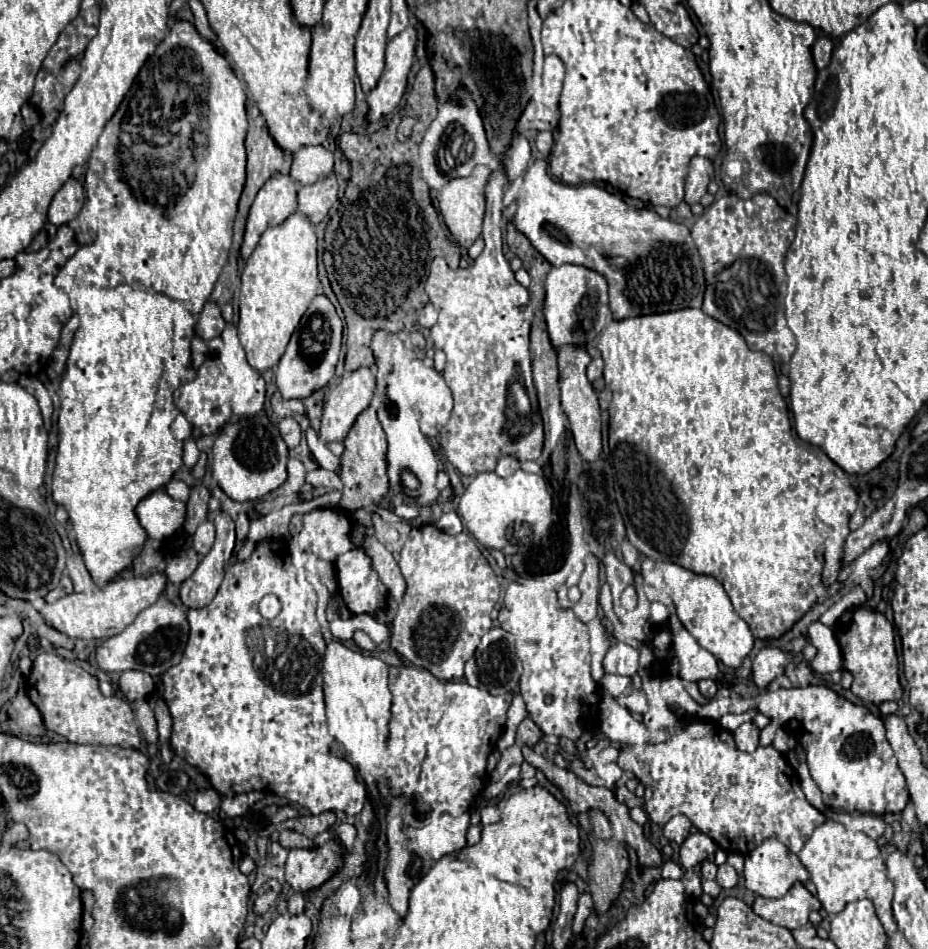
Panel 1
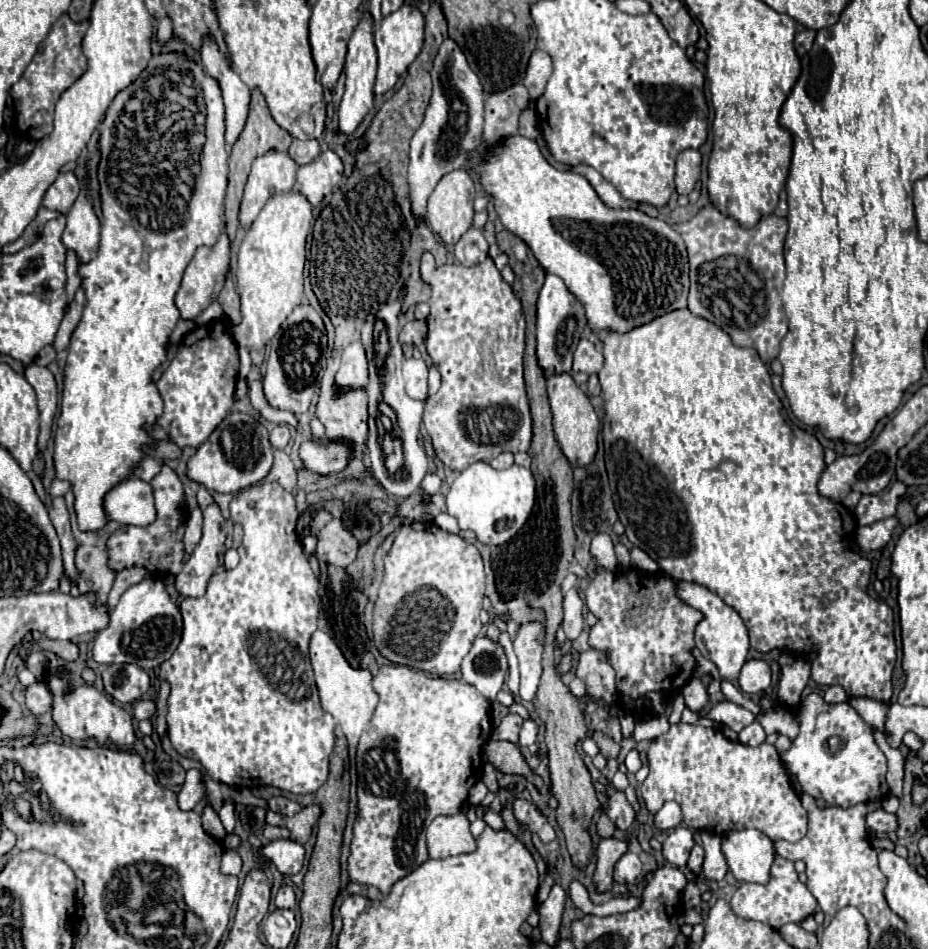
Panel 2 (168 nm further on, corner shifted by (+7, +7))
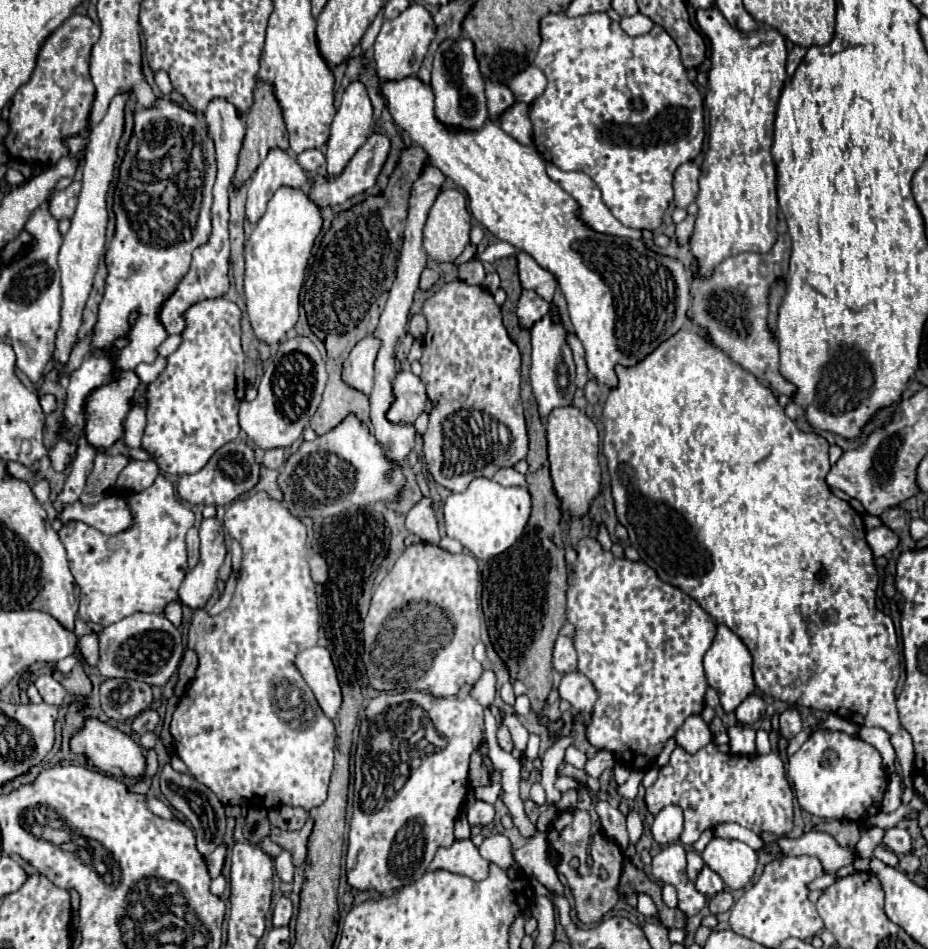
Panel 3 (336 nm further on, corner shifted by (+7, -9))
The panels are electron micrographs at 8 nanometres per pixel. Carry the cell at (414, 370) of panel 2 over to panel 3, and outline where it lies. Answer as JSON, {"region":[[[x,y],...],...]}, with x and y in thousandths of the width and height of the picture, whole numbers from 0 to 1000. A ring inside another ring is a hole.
{"region":[[[429,392],[427,398],[422,400],[422,409],[425,409],[427,421],[416,436],[418,443],[422,443],[422,445],[446,445],[453,438],[453,434],[459,430],[459,424],[461,424],[459,409],[457,409],[455,400],[450,396],[446,396],[444,392]]]}

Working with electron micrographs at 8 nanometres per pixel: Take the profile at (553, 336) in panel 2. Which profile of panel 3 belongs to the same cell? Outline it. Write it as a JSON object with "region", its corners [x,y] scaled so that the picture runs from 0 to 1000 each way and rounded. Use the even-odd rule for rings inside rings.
{"region":[[[599,322],[593,325],[584,337],[580,337],[573,344],[573,390],[571,390],[571,400],[573,400],[573,413],[580,424],[580,432],[584,438],[584,445],[588,445],[588,438],[599,430],[599,428],[610,428],[616,424],[621,407],[619,407],[619,379],[616,379],[616,369],[612,365],[612,348],[608,346],[606,339],[597,337],[599,333]]]}

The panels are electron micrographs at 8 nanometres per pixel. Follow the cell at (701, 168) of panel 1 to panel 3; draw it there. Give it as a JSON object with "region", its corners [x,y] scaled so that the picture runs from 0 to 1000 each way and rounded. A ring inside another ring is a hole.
{"region":[[[748,171],[735,173],[726,183],[726,215],[731,219],[741,219],[752,207],[754,177]]]}

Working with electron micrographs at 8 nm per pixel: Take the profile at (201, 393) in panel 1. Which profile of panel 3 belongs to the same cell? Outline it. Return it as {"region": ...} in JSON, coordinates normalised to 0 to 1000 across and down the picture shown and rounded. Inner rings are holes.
{"region":[[[244,314],[218,316],[209,320],[198,331],[203,346],[196,350],[196,365],[179,377],[181,384],[177,392],[159,407],[159,447],[153,462],[153,472],[168,481],[168,489],[179,499],[209,499],[218,495],[226,481],[244,466],[250,466],[259,455],[256,432],[264,417],[259,331],[259,325]]]}

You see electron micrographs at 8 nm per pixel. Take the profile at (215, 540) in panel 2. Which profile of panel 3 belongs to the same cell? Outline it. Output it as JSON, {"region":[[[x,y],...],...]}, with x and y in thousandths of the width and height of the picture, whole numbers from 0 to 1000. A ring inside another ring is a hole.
{"region":[[[224,546],[216,552],[216,590],[207,601],[203,601],[192,622],[196,636],[205,639],[207,643],[222,639],[233,620],[235,601],[241,592],[241,586],[244,573],[239,552],[233,546]]]}

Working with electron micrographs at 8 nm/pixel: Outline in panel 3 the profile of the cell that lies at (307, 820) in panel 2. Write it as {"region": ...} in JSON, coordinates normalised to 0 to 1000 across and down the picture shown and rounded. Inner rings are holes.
{"region":[[[334,862],[325,875],[319,875],[319,877],[306,877],[306,875],[293,875],[291,883],[304,891],[306,896],[310,896],[317,904],[317,913],[323,913],[328,906],[330,906],[330,889],[332,889],[332,883],[334,883],[334,877],[336,877],[336,870],[338,870],[338,864]]]}

